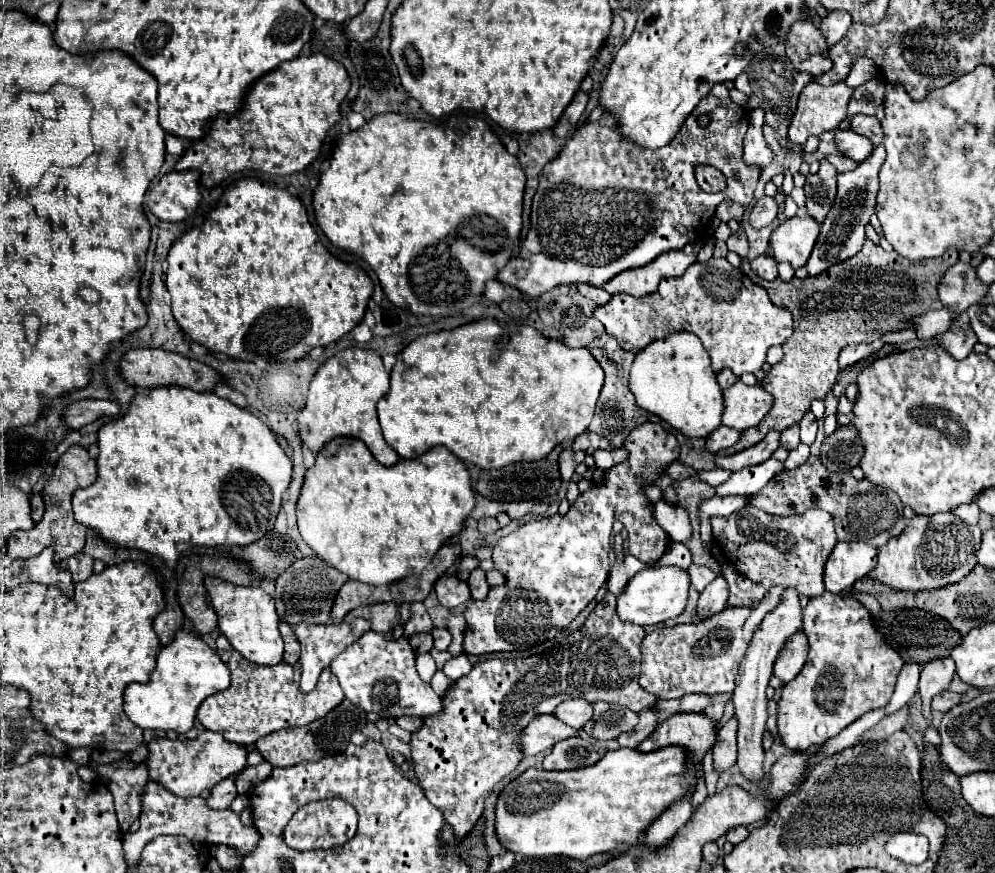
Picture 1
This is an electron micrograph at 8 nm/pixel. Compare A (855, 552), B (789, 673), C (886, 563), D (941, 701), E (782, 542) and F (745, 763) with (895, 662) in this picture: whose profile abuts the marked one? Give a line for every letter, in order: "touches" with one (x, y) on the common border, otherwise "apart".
A: touches (833, 593)
B: touches (806, 656)
C: apart
D: apart
E: touches (818, 595)
F: touches (802, 619)

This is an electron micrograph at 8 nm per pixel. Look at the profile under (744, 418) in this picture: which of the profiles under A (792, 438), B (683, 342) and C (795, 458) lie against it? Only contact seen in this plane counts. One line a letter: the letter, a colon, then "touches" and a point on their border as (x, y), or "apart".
A: apart
B: touches (723, 408)
C: apart

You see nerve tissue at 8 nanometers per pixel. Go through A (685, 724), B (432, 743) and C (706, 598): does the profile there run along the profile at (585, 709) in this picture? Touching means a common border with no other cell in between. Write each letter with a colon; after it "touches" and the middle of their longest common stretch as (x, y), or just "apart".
A: apart
B: touches (577, 697)
C: apart

